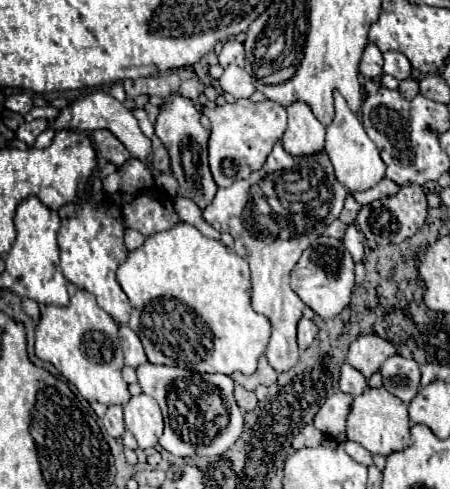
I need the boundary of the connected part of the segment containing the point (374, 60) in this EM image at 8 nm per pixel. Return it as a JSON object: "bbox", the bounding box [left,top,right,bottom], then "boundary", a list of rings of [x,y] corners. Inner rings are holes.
{"bbox":[359,44,383,78],"boundary":[[[367,44],[365,52],[363,52],[363,58],[361,58],[359,72],[365,78],[379,78],[383,74],[381,68],[383,68],[383,54],[381,54],[381,50],[375,44]]]}

